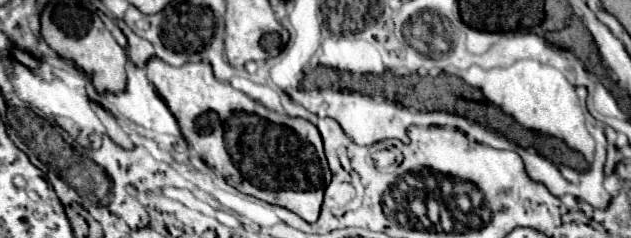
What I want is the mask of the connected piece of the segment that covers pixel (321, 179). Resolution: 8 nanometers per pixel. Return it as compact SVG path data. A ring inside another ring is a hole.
M183 51L183 64L179 68L165 64L159 58L151 58L147 62L147 78L157 88L159 96L167 102L169 110L179 122L181 134L187 144L215 170L219 172L227 184L237 188L243 194L255 196L263 202L283 206L295 214L299 214L307 222L315 222L319 218L319 208L323 202L323 190L331 182L331 170L327 166L323 154L323 142L319 130L303 120L291 118L279 112L265 108L263 104L251 100L247 94L235 90L227 82L219 82L213 76L209 62L193 61L192 56Z

